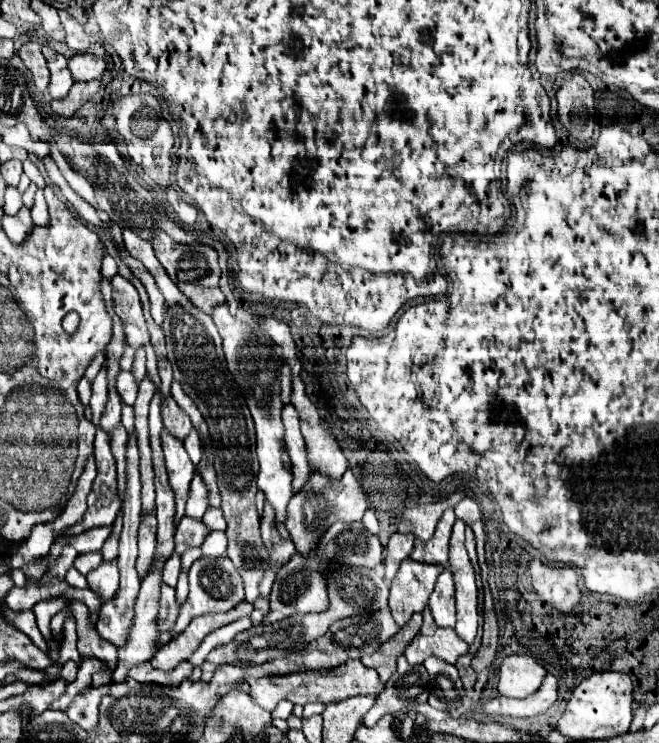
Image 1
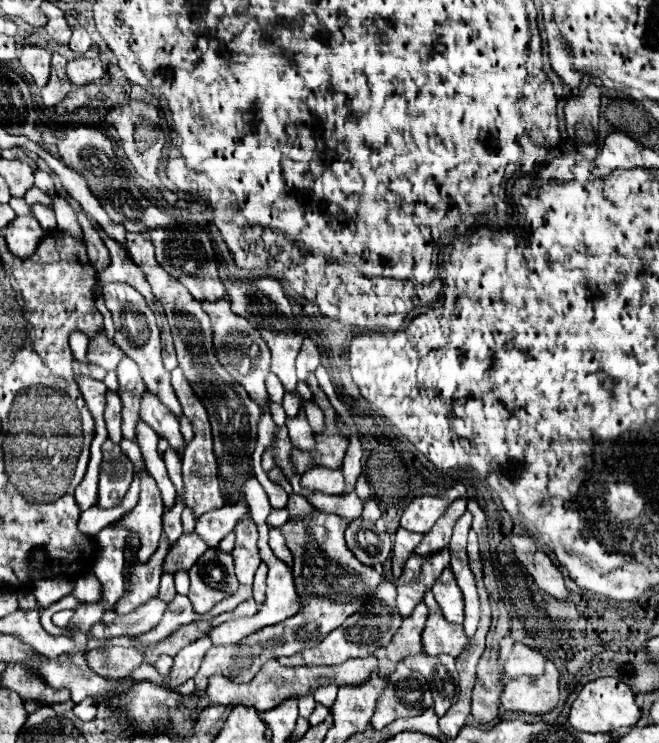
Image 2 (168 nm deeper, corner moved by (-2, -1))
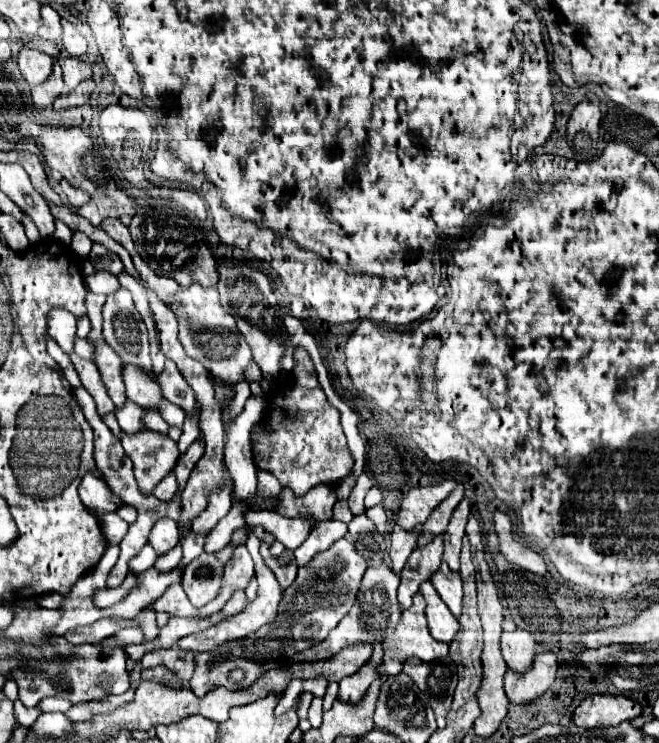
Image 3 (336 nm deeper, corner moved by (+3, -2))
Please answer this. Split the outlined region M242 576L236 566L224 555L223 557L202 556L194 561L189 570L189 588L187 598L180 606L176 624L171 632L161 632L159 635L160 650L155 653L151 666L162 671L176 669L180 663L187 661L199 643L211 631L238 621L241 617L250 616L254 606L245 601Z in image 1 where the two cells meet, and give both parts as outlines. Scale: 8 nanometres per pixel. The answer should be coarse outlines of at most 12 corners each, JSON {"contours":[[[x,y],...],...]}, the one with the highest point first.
{"contours":[[[227,555],[190,567],[187,598],[169,643],[197,617],[244,601],[242,576]],[[244,600],[230,611],[193,619],[149,663],[162,671],[187,661],[211,631],[250,616]]]}

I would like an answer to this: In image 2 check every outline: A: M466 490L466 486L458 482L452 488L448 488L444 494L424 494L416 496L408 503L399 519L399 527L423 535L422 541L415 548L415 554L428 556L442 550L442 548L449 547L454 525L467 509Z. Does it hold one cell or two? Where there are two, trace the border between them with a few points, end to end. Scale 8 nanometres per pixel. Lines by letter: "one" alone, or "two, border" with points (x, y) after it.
A: two, border (466, 495), (464, 494), (455, 499), (423, 535)

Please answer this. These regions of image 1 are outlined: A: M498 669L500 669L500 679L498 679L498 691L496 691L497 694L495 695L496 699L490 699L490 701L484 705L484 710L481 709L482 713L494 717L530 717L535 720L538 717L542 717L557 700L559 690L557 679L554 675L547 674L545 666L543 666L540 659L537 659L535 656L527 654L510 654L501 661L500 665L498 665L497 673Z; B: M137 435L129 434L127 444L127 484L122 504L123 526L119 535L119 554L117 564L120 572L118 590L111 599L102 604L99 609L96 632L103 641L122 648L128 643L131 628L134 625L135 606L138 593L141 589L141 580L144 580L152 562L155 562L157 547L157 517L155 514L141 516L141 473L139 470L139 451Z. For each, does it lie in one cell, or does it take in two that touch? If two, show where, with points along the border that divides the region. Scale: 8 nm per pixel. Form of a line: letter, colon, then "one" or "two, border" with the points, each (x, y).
A: two, border (546, 673), (541, 684), (532, 694), (522, 697), (497, 694)
B: two, border (141, 516), (136, 536), (137, 555), (134, 562), (134, 568), (140, 580)

